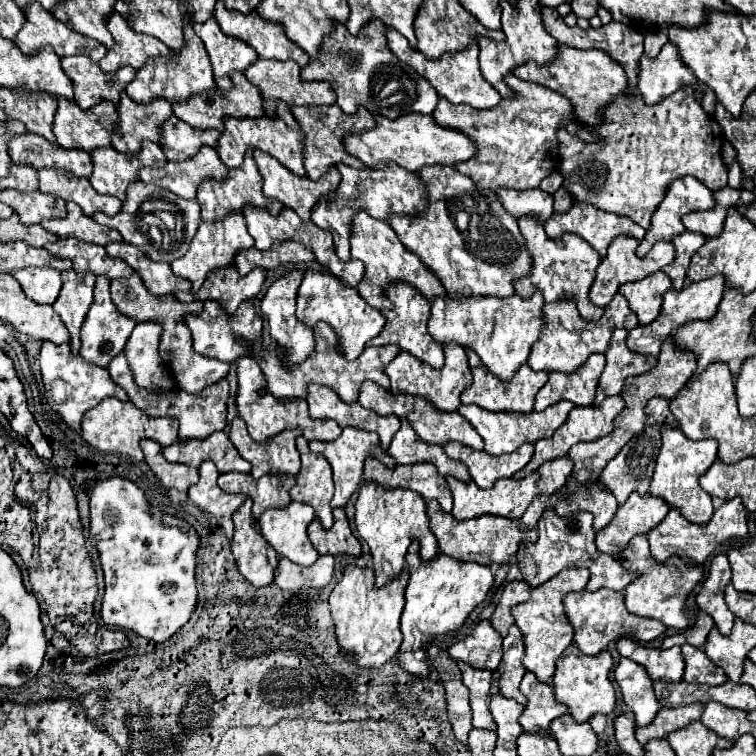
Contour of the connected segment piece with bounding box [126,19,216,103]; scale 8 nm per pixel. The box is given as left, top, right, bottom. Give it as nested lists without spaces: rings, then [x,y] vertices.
[[[186,19],[184,39],[186,39],[186,47],[182,47],[180,53],[174,53],[172,59],[170,57],[146,59],[146,67],[140,67],[136,71],[134,81],[130,81],[126,85],[126,93],[134,101],[138,101],[138,103],[150,103],[156,97],[164,97],[170,103],[176,103],[176,101],[186,101],[190,95],[196,95],[196,93],[202,93],[202,91],[210,91],[210,89],[216,87],[214,77],[212,77],[210,59],[206,55],[206,49],[202,47],[198,35],[194,35],[192,19]]]

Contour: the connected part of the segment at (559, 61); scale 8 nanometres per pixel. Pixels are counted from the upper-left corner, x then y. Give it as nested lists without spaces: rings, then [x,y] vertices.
[[[558,45],[558,55],[556,55],[554,63],[548,63],[548,65],[526,63],[522,67],[516,67],[512,73],[518,79],[534,81],[534,83],[548,87],[548,89],[564,95],[566,99],[570,99],[574,119],[588,123],[588,125],[602,123],[602,113],[604,113],[606,105],[612,103],[620,93],[628,91],[628,87],[626,87],[628,83],[626,83],[626,75],[624,75],[622,65],[616,63],[610,55],[606,55],[600,49],[582,51],[582,49]]]

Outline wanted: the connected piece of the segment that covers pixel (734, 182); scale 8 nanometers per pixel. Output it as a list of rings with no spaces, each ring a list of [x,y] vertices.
[[[734,161],[734,163],[730,163],[730,165],[728,165],[728,185],[730,185],[730,187],[740,189],[740,185],[742,185],[742,183],[744,183],[742,169],[740,169],[740,165]]]

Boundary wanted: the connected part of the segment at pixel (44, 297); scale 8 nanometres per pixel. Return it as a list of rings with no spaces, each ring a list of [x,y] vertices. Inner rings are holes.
[[[36,267],[18,269],[18,271],[10,271],[10,275],[22,285],[24,293],[36,303],[54,303],[62,287],[60,271],[52,271],[52,269],[36,269]]]

